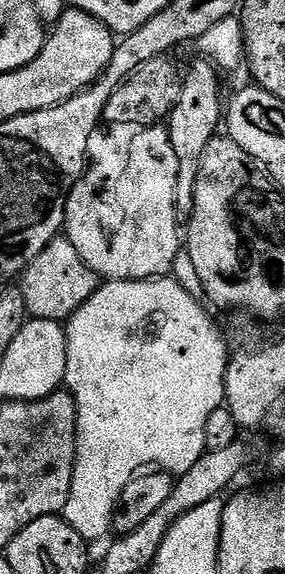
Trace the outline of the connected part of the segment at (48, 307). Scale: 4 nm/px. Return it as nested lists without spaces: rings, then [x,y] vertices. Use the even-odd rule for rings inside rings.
[[[65,237],[53,239],[49,245],[29,264],[20,276],[20,290],[24,293],[24,305],[29,318],[43,319],[44,321],[56,321],[62,323],[73,317],[76,309],[92,297],[100,286],[100,277],[81,259],[72,242]]]

